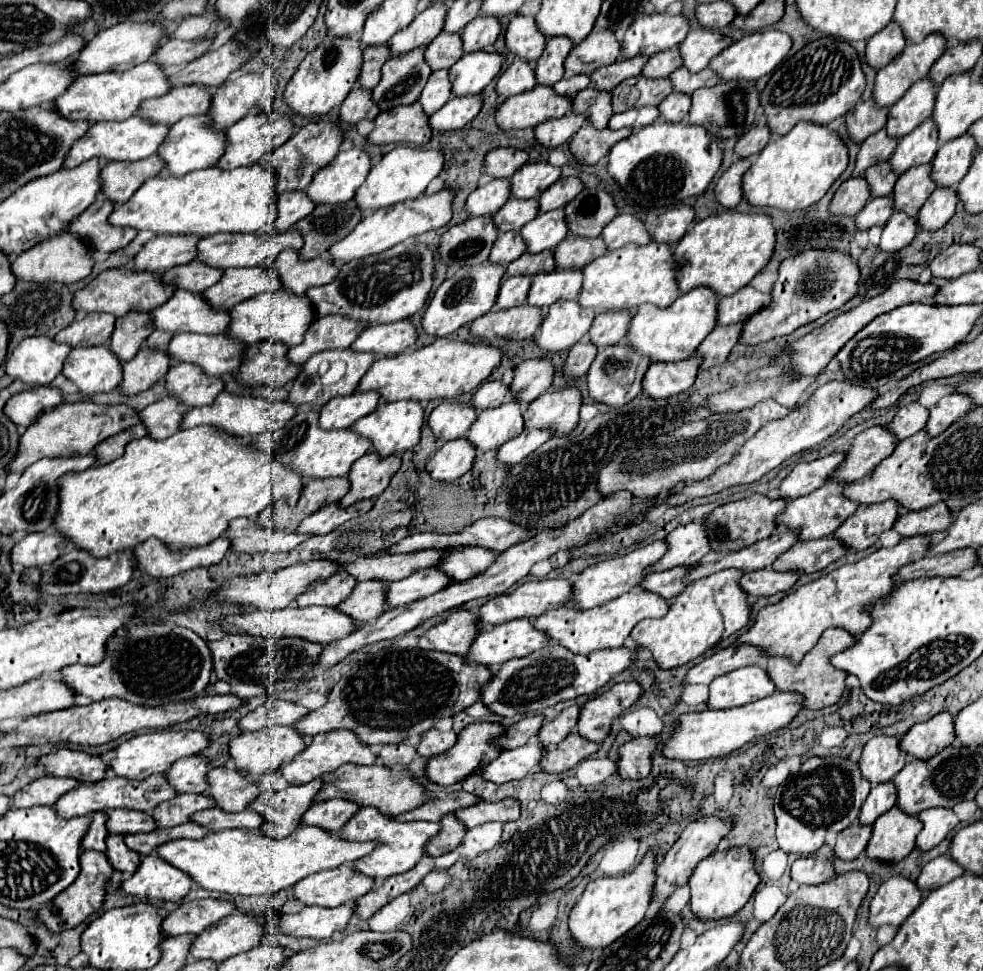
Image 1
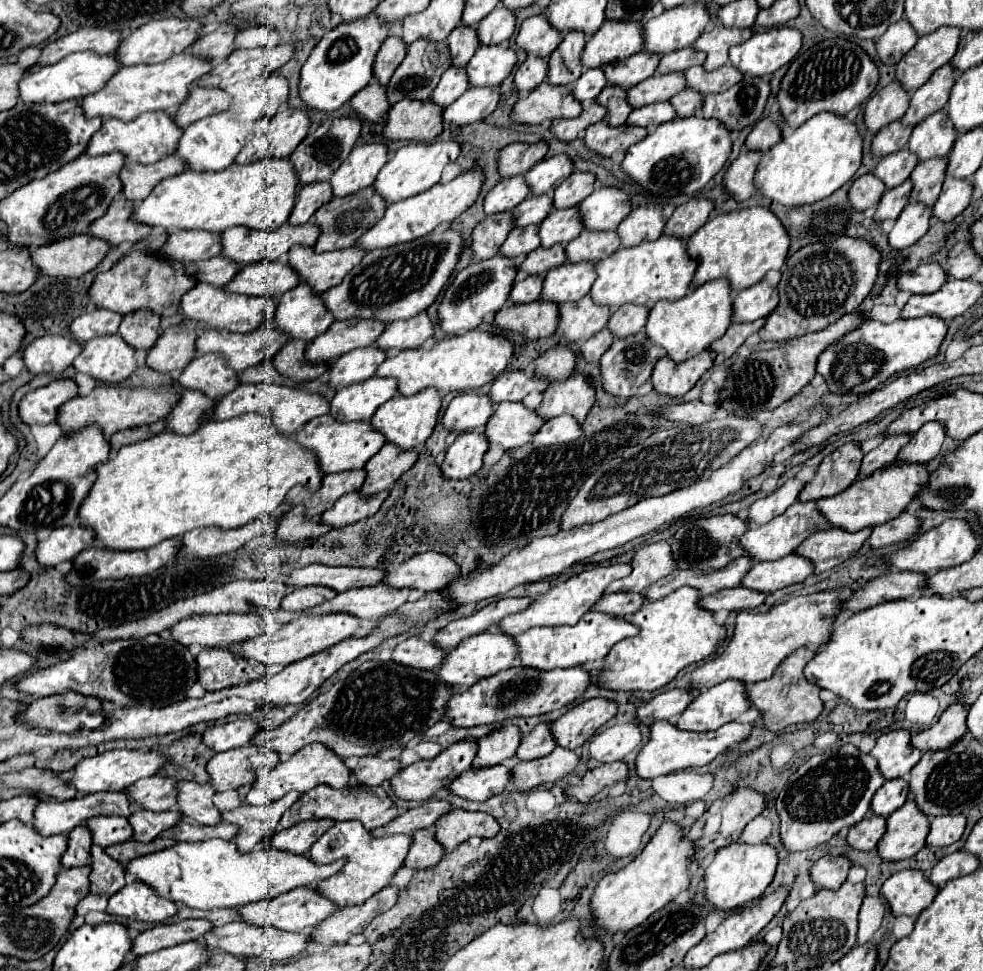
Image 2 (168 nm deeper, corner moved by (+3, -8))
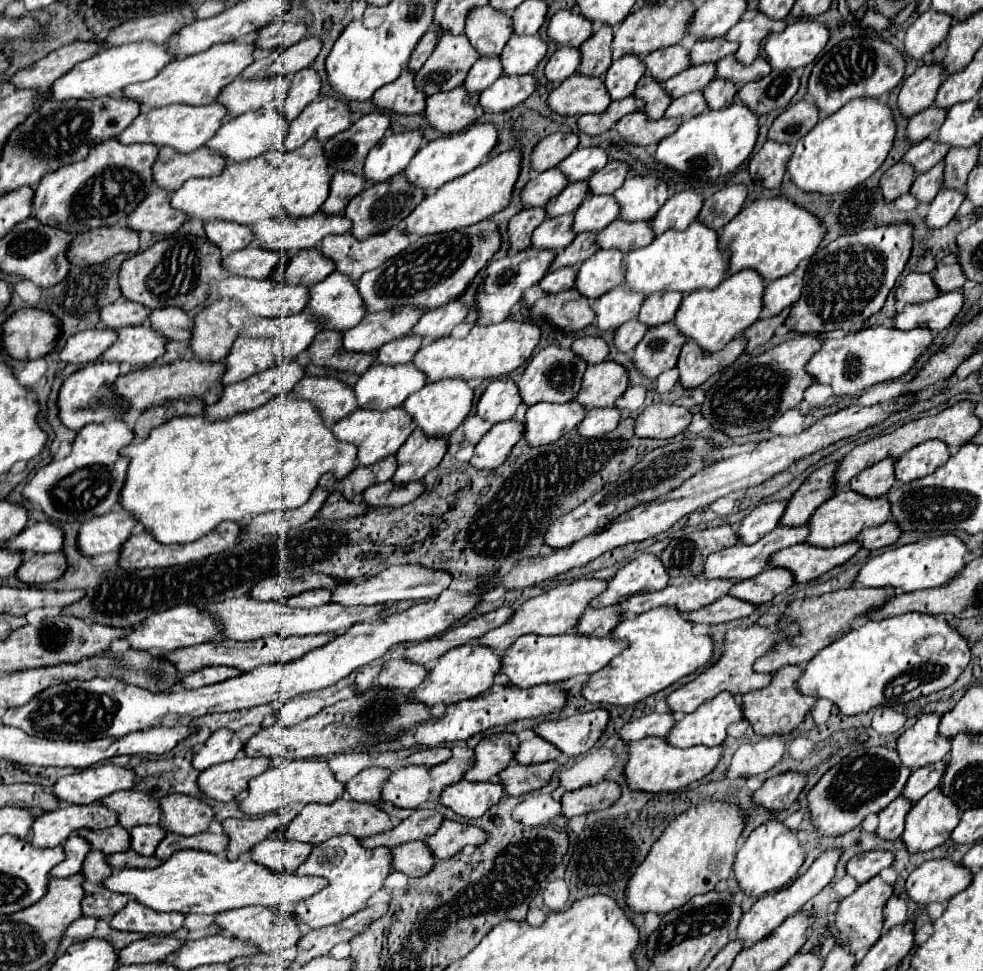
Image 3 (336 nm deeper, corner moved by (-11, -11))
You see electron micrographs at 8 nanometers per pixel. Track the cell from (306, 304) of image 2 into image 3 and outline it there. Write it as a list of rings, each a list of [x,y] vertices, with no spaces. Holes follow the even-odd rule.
[[[333,272],[323,282],[311,286],[305,310],[319,316],[325,324],[323,328],[333,332],[345,332],[365,316],[357,284],[339,272]]]

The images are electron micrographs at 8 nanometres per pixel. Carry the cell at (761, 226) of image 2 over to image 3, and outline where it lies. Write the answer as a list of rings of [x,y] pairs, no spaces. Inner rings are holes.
[[[765,198],[765,200],[753,202],[747,208],[743,208],[725,228],[721,228],[719,248],[729,252],[729,270],[727,270],[729,276],[739,270],[749,268],[749,270],[755,270],[765,282],[771,282],[771,280],[791,274],[801,260],[813,256],[823,238],[823,232],[825,232],[825,228],[819,228],[819,224],[815,224],[815,218],[809,212],[803,212],[803,208],[795,208],[795,204],[791,204],[791,200]]]

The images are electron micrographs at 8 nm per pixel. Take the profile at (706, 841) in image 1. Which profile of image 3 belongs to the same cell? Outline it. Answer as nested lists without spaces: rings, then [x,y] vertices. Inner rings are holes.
[[[787,772],[769,778],[763,782],[759,790],[753,792],[753,802],[771,812],[787,810],[795,802],[797,794],[803,790],[805,780],[805,774],[799,772]]]

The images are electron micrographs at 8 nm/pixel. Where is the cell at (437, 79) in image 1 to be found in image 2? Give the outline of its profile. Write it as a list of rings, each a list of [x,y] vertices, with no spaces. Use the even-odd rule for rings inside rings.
[[[449,67],[443,73],[437,89],[433,91],[433,101],[441,107],[447,107],[467,89],[469,89],[469,79],[465,77],[465,67]]]

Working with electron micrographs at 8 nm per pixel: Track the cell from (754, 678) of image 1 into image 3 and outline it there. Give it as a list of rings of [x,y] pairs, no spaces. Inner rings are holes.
[[[721,692],[713,700],[701,704],[695,712],[677,720],[667,740],[679,748],[695,744],[717,746],[727,738],[727,728],[743,718],[741,698],[731,692]]]

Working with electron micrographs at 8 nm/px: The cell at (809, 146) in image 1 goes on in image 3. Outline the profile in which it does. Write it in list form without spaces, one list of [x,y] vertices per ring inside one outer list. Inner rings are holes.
[[[853,100],[845,104],[833,116],[821,118],[807,136],[803,136],[787,162],[787,174],[791,182],[803,192],[819,192],[819,194],[839,194],[863,184],[887,158],[895,138],[895,122],[891,108],[879,100]]]

